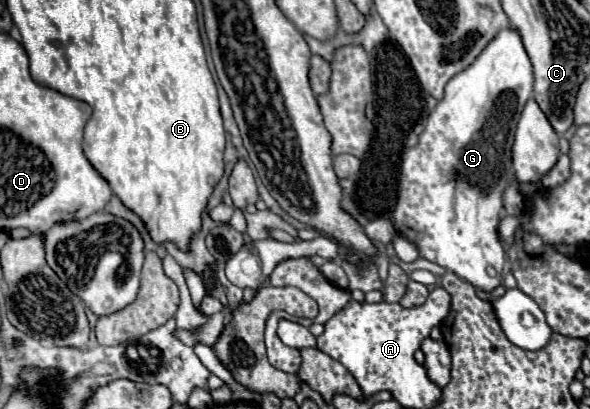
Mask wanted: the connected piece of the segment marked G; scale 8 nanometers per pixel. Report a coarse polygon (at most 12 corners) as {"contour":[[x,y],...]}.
{"contour":[[518,29],[448,81],[402,157],[398,235],[486,293],[516,121]]}

